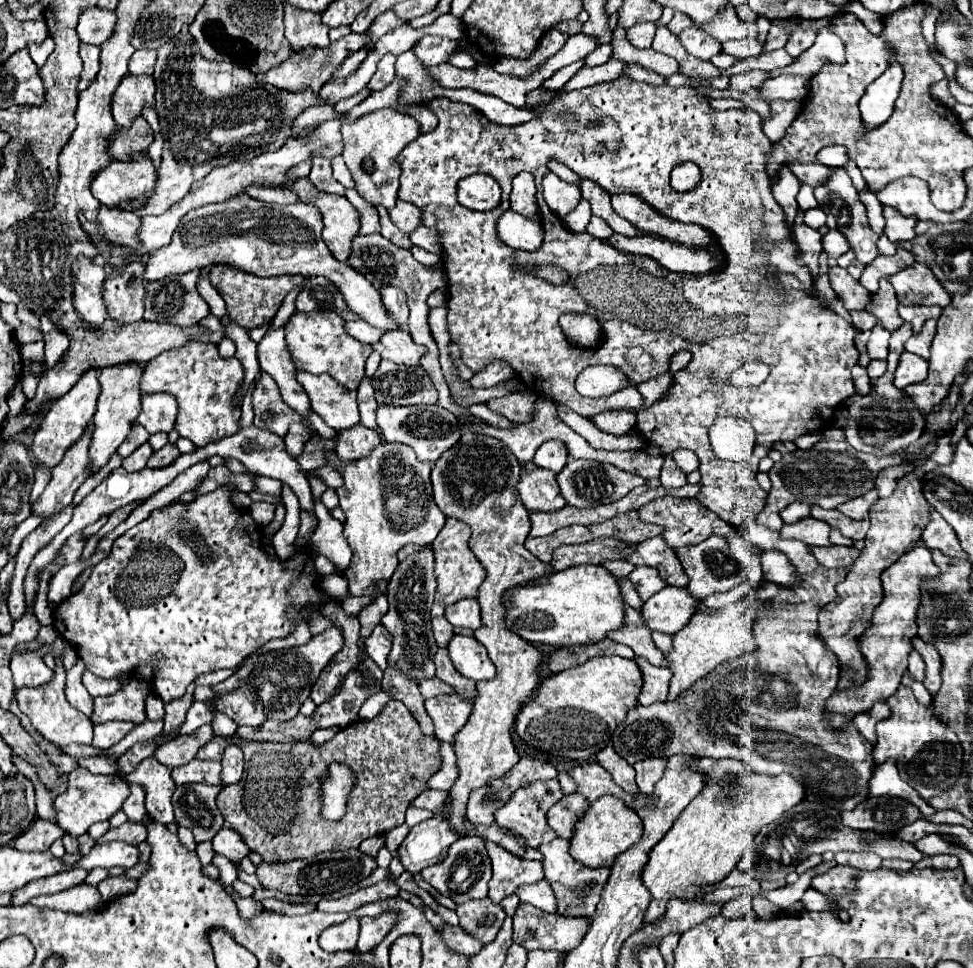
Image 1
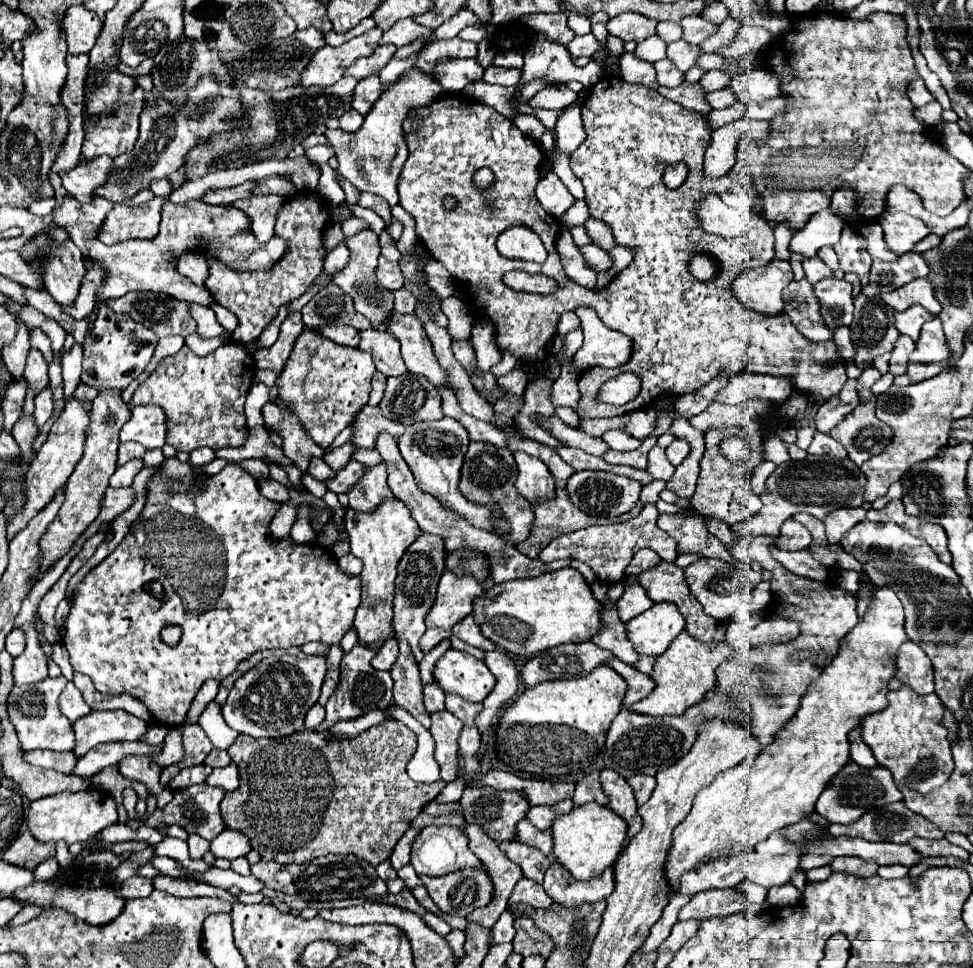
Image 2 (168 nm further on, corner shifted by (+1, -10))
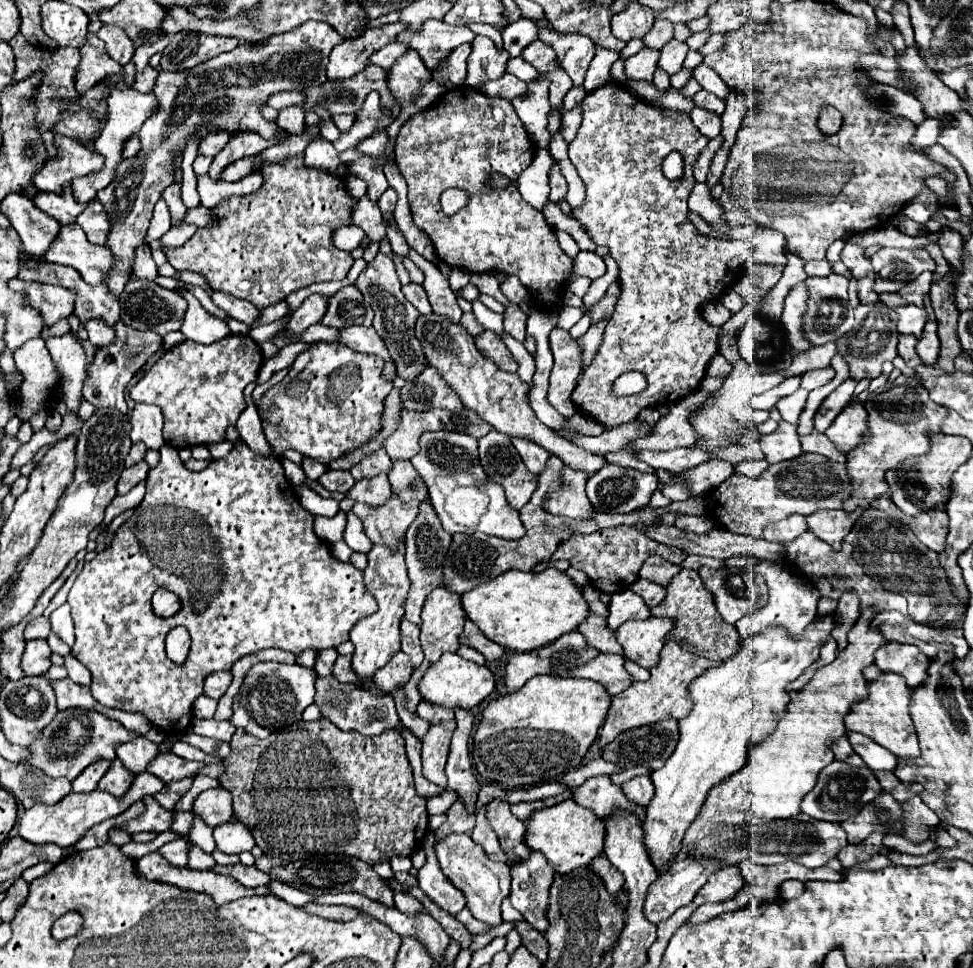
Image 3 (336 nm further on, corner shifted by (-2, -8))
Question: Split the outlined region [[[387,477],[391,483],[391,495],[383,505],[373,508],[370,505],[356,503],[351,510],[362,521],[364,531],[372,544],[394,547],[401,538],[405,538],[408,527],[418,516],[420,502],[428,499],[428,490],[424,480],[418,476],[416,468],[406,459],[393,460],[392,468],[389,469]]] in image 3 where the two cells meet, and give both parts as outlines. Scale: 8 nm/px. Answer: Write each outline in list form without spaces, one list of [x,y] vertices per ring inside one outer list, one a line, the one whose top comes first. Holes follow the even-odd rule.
[[[396,459],[387,473],[391,492],[396,492],[401,501],[417,500],[423,502],[428,499],[428,490],[424,480],[418,476],[416,468],[409,460]]]
[[[391,492],[383,505],[377,508],[356,503],[351,510],[362,521],[364,531],[372,544],[394,547],[401,538],[405,538],[408,527],[418,516],[419,506],[419,501],[404,502],[396,492]]]

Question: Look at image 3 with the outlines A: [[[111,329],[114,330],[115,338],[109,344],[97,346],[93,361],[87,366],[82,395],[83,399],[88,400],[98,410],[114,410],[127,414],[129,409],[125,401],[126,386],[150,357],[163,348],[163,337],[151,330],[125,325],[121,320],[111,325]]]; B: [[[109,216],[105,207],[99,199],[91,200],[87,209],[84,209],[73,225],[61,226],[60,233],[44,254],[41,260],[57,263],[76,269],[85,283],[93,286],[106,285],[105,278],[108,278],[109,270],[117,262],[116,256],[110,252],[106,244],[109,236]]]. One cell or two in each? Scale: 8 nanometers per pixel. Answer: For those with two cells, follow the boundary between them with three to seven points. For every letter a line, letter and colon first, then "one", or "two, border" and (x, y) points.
A: one
B: two, border (75, 224), (83, 230), (83, 233), (90, 241), (95, 244), (104, 245)

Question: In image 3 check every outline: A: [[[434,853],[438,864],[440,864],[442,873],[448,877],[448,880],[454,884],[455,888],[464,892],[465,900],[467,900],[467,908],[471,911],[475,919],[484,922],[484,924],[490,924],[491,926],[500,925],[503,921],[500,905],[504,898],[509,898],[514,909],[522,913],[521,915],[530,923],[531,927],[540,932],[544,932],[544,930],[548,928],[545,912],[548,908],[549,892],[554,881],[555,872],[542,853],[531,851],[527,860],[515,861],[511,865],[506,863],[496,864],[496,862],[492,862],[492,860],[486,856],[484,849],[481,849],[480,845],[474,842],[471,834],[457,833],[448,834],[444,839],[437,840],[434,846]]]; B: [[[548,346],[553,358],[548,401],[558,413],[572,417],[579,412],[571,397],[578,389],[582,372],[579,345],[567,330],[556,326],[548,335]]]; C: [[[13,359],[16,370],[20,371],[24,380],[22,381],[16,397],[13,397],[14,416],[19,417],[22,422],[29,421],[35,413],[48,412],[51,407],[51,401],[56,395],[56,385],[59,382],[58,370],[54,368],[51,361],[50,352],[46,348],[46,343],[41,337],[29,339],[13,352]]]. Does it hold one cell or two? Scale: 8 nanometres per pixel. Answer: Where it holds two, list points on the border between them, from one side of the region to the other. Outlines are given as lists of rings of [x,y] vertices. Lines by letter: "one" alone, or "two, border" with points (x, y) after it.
A: two, border (510, 865), (510, 881), (509, 897)
B: one
C: one

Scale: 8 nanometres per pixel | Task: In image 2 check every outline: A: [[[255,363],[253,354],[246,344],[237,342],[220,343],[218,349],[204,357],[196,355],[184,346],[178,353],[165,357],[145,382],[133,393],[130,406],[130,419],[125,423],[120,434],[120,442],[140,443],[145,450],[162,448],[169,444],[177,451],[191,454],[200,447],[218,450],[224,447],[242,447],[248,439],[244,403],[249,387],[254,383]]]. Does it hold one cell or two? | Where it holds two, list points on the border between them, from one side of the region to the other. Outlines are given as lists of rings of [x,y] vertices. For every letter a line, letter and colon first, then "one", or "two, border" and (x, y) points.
A: two, border (131, 405), (153, 403), (160, 408), (165, 416), (164, 441), (166, 443)

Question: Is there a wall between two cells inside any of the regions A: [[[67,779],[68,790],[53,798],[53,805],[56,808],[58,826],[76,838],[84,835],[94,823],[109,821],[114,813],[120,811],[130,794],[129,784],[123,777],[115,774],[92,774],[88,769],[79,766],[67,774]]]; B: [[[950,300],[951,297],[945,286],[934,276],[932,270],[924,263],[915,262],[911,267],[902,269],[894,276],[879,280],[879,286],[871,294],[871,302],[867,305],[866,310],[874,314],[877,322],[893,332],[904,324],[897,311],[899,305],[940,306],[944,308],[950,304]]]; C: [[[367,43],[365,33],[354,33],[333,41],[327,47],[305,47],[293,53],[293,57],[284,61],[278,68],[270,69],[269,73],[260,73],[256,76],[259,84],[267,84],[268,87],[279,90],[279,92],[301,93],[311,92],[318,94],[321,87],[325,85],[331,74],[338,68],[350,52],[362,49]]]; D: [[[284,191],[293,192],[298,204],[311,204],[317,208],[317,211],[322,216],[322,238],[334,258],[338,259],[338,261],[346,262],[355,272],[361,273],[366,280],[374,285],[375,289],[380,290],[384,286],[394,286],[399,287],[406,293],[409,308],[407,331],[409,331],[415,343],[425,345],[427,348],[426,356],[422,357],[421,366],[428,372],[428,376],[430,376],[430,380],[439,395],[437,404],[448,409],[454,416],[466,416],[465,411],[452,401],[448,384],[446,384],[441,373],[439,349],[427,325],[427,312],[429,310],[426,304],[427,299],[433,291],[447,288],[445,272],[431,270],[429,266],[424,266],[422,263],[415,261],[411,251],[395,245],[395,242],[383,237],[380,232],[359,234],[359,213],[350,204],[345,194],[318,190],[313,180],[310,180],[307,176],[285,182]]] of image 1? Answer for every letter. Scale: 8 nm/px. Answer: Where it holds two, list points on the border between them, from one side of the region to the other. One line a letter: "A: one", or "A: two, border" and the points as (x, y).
A: one
B: two, border (887, 278), (893, 291), (899, 304)
C: one
D: two, border (359, 234), (350, 240), (346, 261)

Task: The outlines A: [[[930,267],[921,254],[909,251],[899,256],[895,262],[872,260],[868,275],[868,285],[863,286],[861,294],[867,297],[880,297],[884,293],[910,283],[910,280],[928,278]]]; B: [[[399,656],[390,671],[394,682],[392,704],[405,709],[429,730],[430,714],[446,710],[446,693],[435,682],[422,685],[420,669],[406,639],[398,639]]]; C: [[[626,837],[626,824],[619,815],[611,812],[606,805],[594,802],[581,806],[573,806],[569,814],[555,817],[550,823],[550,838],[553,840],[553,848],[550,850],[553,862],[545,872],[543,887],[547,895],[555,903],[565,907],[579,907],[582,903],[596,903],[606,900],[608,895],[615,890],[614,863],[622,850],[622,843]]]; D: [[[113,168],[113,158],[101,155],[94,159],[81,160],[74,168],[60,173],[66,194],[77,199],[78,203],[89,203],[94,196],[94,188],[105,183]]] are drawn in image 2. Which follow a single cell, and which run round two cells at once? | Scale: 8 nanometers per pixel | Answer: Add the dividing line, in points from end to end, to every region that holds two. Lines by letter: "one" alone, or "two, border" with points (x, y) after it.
A: one
B: two, border (424, 686), (422, 689), (422, 703), (429, 714)
C: two, border (553, 861), (581, 880), (599, 874), (607, 866), (613, 866)
D: one

